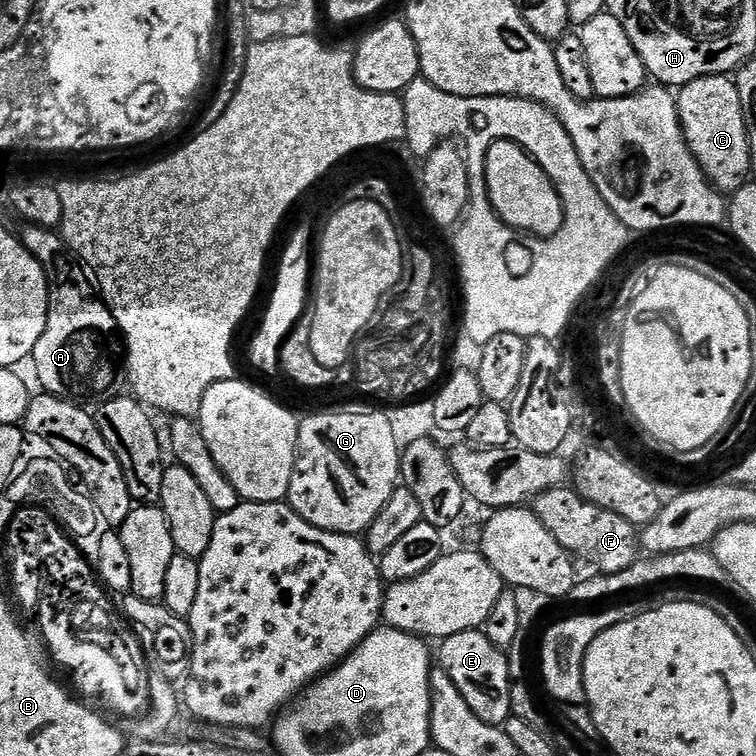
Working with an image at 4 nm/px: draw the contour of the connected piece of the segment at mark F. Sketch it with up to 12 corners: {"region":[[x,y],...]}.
{"region":[[546,490],[530,507],[554,542],[618,574],[641,555],[637,525]]}

